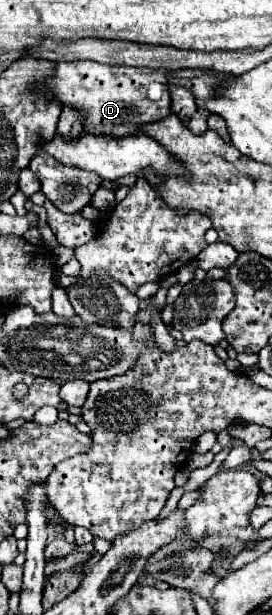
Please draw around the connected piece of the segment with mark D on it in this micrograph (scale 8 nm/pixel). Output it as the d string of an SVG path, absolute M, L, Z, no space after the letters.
M61 61L57 63L53 79L43 87L43 93L53 97L57 95L63 105L85 111L85 133L109 133L113 137L123 137L133 135L141 125L159 121L171 113L168 79L169 71L163 69L137 69L95 61Z

